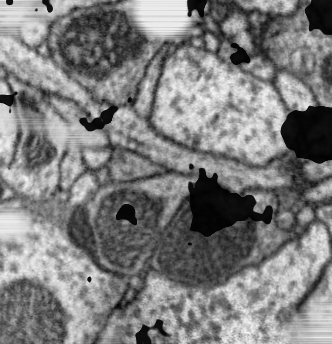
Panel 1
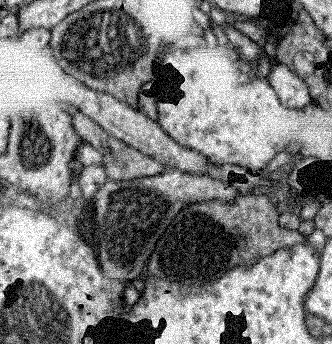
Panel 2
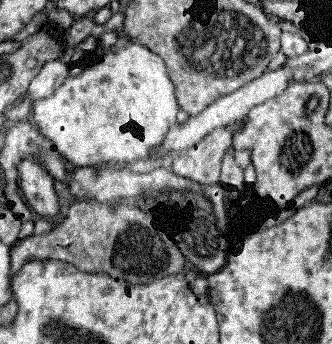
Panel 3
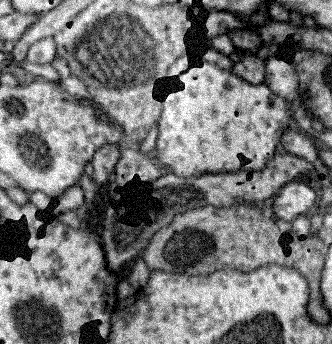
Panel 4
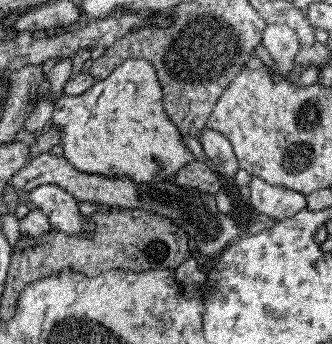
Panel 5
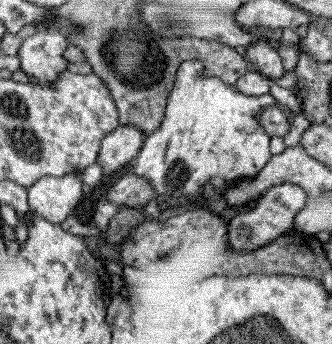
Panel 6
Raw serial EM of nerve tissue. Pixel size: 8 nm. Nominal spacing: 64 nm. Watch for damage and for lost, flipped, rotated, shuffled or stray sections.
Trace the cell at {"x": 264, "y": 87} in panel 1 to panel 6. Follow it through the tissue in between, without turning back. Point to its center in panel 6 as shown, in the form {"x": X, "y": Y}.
{"x": 207, "y": 140}

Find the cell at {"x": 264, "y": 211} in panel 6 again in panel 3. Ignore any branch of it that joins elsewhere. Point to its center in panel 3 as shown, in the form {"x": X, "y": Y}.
{"x": 37, "y": 186}

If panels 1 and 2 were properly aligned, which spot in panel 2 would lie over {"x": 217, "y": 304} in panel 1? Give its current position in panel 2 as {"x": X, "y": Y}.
{"x": 218, "y": 302}

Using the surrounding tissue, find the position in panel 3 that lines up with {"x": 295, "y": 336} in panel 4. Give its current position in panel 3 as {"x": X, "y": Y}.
{"x": 24, "y": 331}

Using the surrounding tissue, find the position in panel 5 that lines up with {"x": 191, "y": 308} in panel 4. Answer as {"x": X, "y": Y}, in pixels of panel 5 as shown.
{"x": 140, "y": 304}

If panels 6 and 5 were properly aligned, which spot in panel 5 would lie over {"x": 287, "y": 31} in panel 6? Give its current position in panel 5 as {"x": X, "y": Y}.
{"x": 47, "y": 35}

